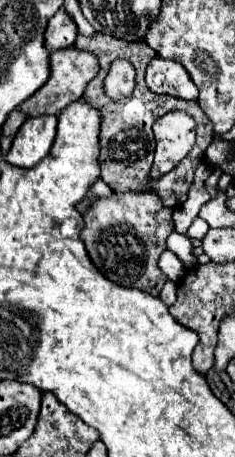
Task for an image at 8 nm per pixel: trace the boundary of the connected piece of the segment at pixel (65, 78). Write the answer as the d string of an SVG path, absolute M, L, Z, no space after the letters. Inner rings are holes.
M60 49L50 55L50 77L48 81L32 95L28 97L22 105L16 109L26 113L28 117L36 115L58 115L66 105L74 103L78 97L82 97L86 85L90 79L94 79L98 73L98 59L86 51L76 51L76 49Z

